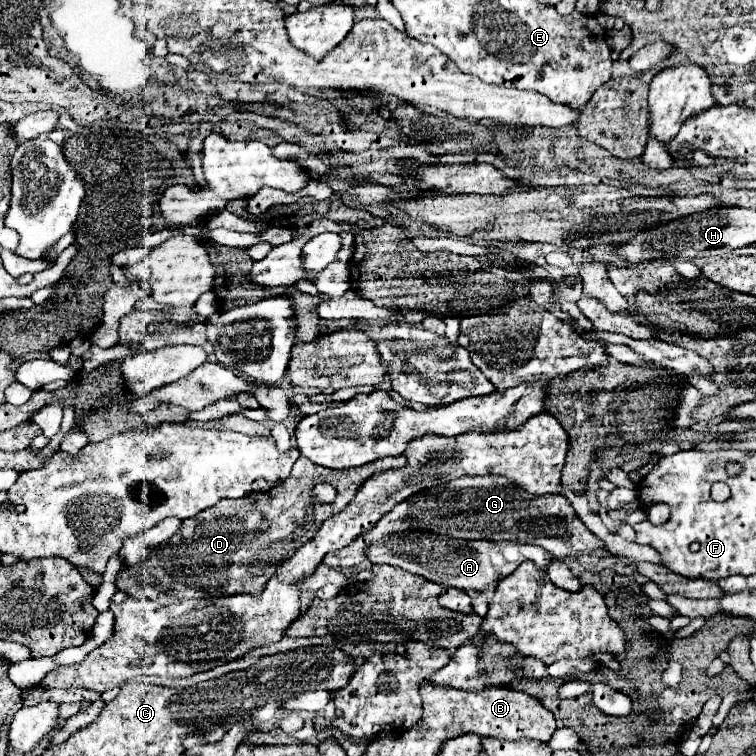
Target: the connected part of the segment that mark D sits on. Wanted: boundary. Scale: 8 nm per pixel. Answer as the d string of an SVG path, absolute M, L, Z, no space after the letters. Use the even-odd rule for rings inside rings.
M300 456L294 462L290 476L272 486L270 492L254 492L254 500L252 494L244 498L226 498L214 508L202 510L194 518L186 518L182 528L170 540L158 544L142 564L126 564L116 576L116 586L128 596L150 598L158 604L170 604L180 598L220 598L240 592L258 596L276 572L276 566L312 540L324 520L346 508L364 480L404 466L406 458L398 456L382 458L362 468L333 470ZM320 482L328 482L336 488L338 494L332 504L322 504L312 496L312 488Z

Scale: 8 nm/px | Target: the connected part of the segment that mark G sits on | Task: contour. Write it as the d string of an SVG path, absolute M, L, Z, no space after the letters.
M474 476L458 478L428 490L422 490L400 504L396 504L378 524L354 538L348 546L338 552L324 556L322 564L332 568L352 568L366 558L366 548L380 542L386 536L406 532L406 530L426 530L434 534L448 534L450 538L464 540L516 540L522 544L536 544L548 550L554 558L574 556L578 552L590 552L604 548L604 542L596 538L576 516L570 502L562 494L544 494L532 496L520 492L520 488L506 478L492 476Z

